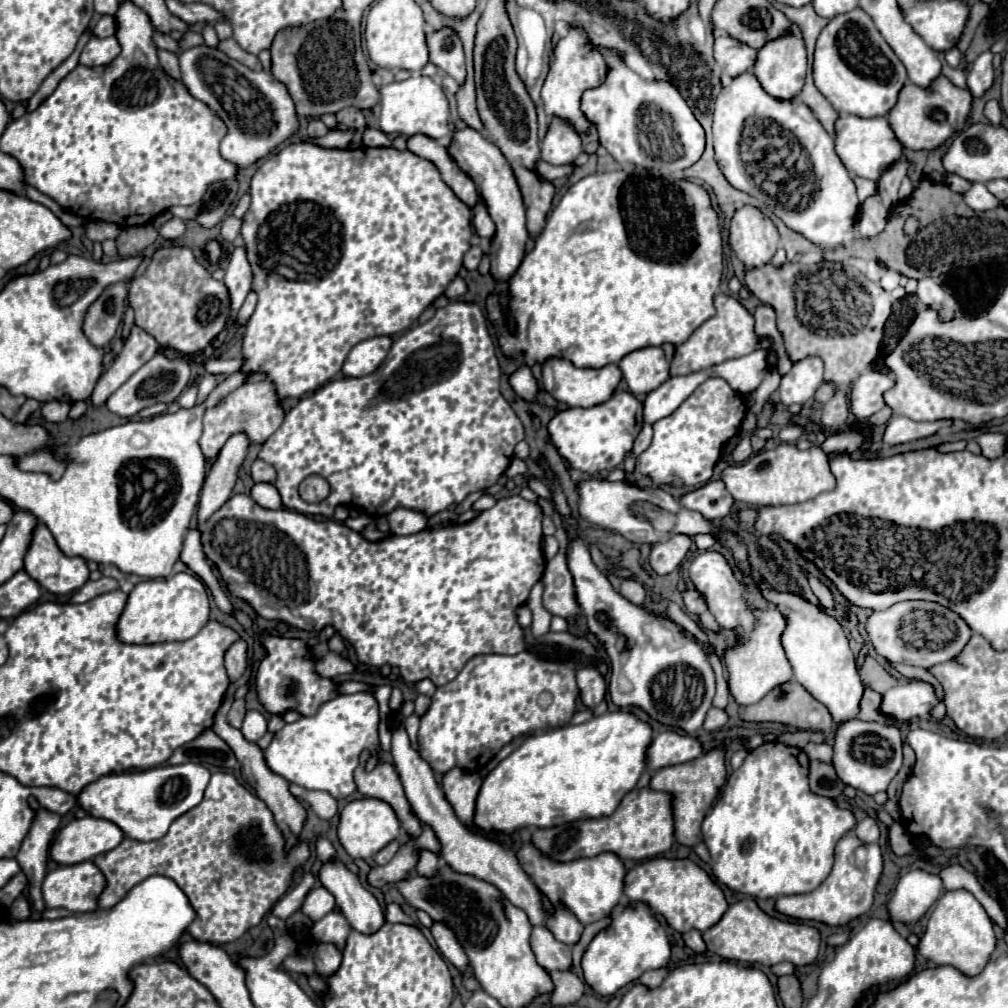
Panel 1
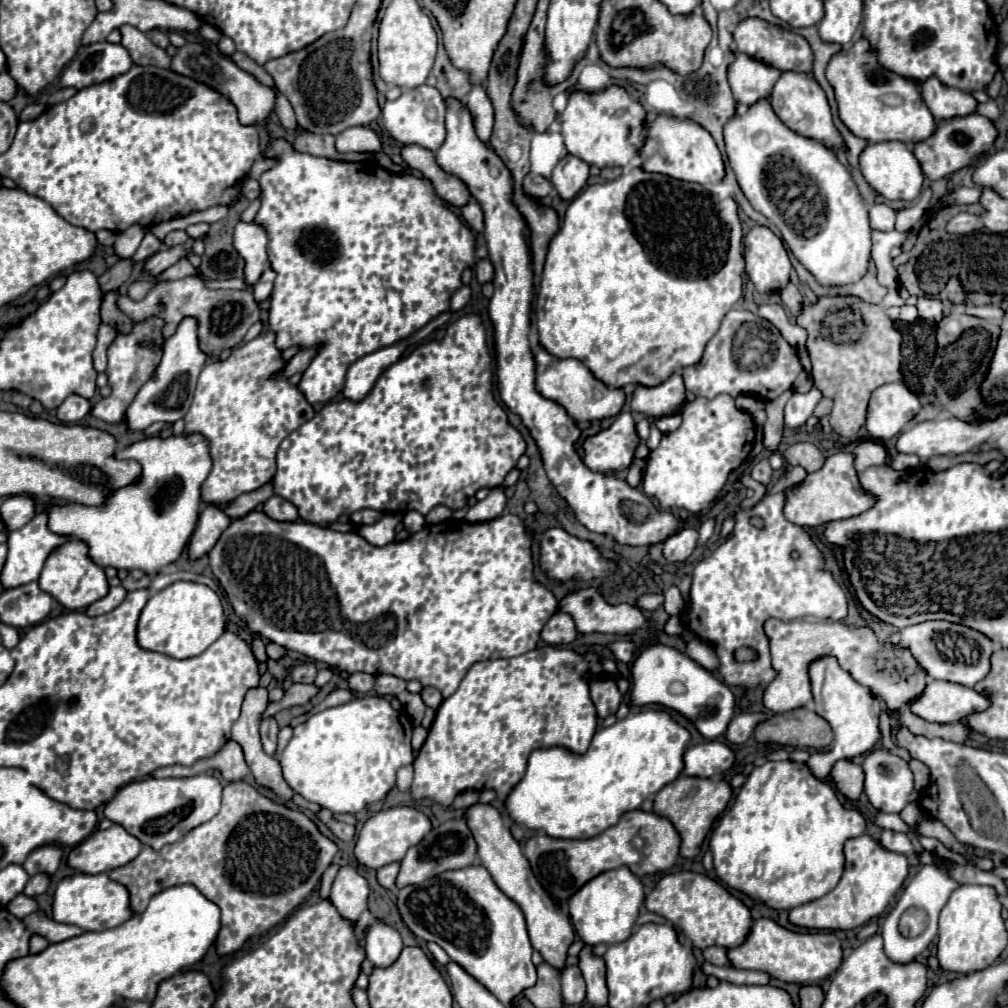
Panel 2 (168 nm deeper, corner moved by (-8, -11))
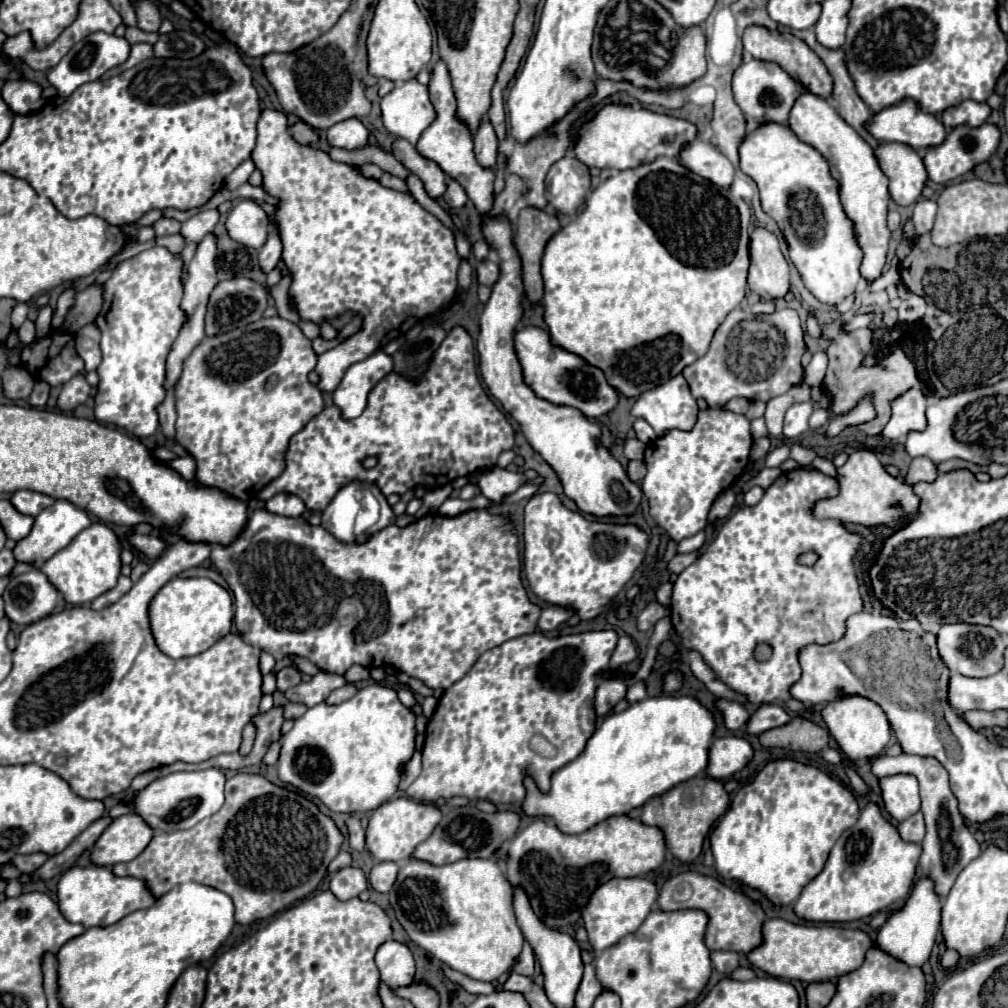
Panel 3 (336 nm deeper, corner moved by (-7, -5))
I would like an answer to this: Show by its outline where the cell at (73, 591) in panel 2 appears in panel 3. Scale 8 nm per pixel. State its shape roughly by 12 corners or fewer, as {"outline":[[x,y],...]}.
{"outline":[[103,522],[41,570],[73,606],[117,584],[121,542]]}

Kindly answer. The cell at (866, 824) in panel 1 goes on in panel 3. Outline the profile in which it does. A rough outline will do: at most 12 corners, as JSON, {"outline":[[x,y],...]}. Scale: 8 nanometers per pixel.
{"outline":[[917,812],[897,828],[905,842],[925,838],[925,822]]}

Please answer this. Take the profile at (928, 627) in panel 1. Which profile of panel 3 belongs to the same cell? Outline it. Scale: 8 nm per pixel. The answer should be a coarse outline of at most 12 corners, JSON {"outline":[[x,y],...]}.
{"outline":[[945,624],[937,648],[949,670],[983,678],[1003,668],[991,626]]}

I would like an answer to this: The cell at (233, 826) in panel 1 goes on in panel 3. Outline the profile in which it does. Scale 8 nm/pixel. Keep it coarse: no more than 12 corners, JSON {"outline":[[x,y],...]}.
{"outline":[[235,774],[223,808],[115,876],[213,886],[251,924],[303,900],[345,836],[303,792]]}

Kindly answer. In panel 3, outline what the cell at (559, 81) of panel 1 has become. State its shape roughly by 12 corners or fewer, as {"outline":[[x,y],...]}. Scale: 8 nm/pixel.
{"outline":[[605,106],[581,128],[589,168],[677,158],[697,138],[689,120]]}

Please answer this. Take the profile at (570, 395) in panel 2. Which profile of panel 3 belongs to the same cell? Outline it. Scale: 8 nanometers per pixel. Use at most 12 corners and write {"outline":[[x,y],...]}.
{"outline":[[547,330],[513,336],[535,396],[599,418],[617,390],[599,368],[553,346]]}

